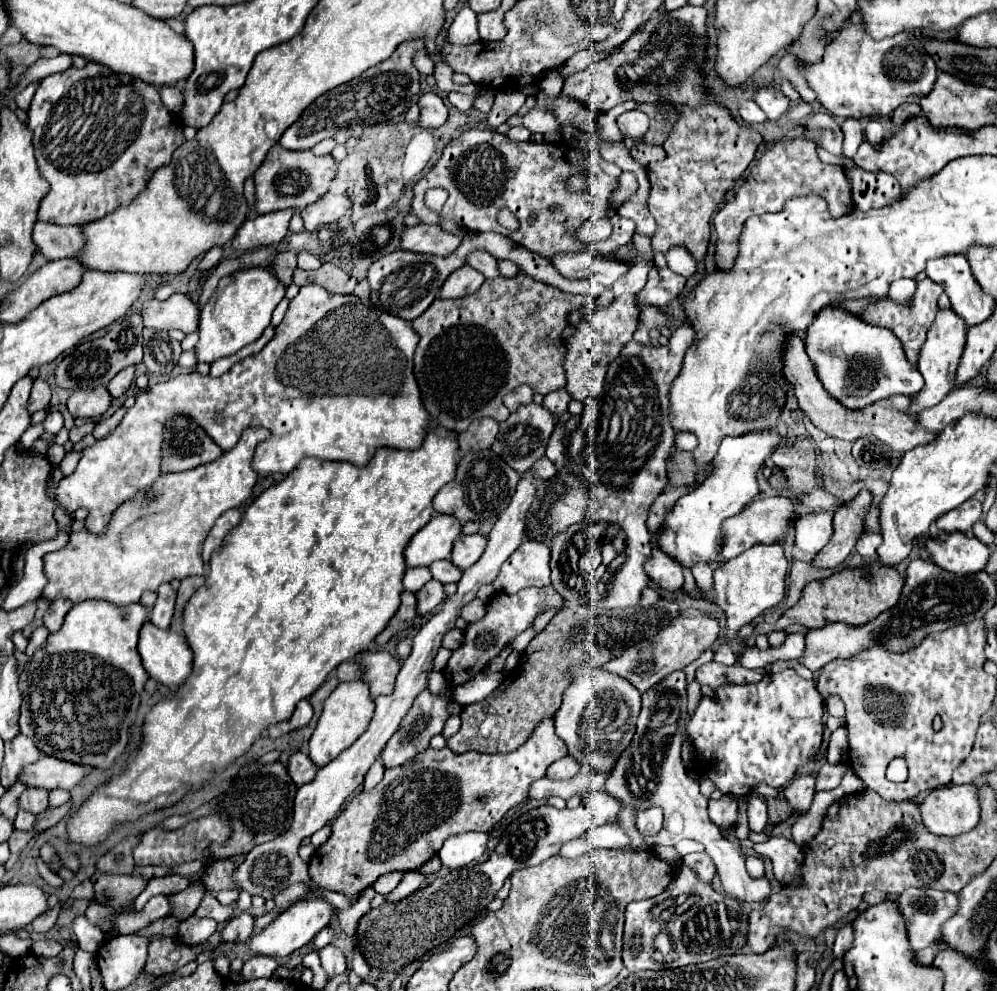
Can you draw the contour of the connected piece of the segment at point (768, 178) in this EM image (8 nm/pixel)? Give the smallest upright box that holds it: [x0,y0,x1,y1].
[714,138,854,268]

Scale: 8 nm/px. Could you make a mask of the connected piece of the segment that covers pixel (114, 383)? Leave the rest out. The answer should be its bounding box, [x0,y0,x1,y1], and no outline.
[108,366,136,398]

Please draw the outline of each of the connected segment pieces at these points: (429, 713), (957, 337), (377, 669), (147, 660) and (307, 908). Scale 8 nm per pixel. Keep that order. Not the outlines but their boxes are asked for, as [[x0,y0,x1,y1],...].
[[382,690,452,768],[908,310,966,414],[356,650,400,698],[138,622,192,688],[250,896,334,956]]

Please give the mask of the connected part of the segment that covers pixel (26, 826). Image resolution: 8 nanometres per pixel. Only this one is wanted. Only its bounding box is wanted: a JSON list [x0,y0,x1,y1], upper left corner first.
[14,810,36,830]

